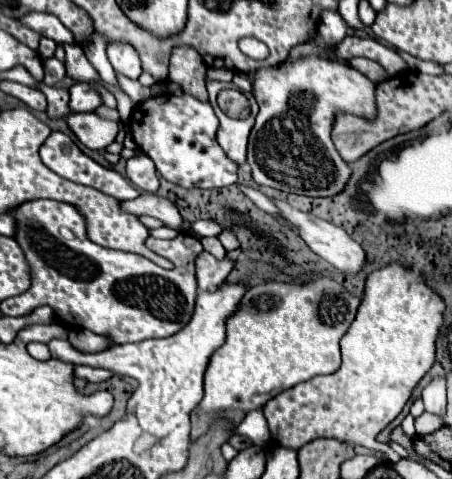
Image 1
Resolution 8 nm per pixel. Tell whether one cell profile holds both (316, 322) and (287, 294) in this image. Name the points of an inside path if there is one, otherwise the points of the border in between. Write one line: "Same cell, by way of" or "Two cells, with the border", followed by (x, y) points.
Same cell, by way of (304, 305)

